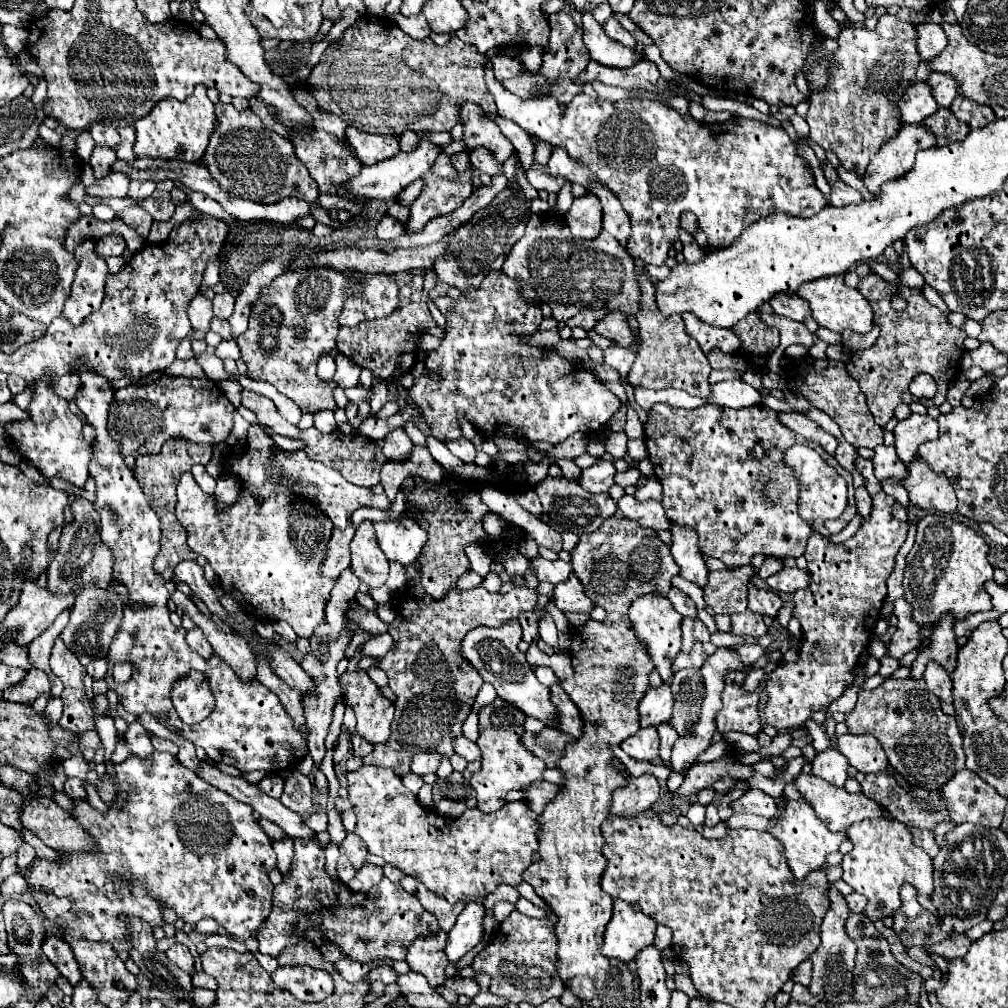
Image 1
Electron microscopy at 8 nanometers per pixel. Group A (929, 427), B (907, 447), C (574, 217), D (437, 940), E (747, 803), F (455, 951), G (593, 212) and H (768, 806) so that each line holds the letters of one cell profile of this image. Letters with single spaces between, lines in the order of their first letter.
A B
C G
D
E H
F

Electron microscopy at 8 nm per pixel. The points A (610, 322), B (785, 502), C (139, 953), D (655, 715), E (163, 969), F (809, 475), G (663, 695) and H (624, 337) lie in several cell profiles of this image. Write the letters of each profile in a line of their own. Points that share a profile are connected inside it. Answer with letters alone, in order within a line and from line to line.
A H
B
C E
D G
F

